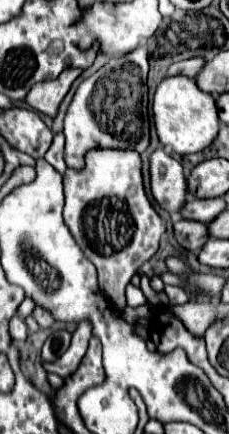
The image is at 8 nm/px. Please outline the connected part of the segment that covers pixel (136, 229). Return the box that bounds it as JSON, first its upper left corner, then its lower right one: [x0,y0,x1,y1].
[63,148,165,308]

